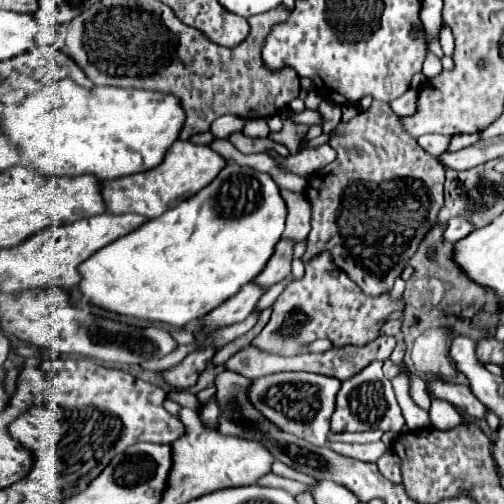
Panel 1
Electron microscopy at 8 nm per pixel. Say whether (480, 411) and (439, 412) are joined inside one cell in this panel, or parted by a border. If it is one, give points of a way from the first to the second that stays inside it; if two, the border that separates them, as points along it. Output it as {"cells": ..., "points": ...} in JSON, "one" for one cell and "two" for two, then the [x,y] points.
{"cells":"two","points":[[432,397],[445,399],[445,402],[450,402],[454,407],[456,407],[456,409],[459,409],[464,415],[466,415],[468,419]]}

